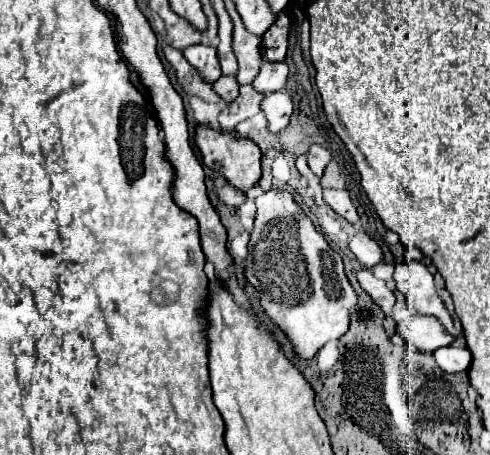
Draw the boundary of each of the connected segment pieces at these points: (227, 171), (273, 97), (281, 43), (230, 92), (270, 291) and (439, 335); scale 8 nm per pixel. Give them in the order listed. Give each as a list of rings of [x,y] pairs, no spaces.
[[[201,124],[197,126],[195,140],[197,140],[197,146],[203,154],[203,162],[211,170],[223,174],[229,180],[229,184],[233,188],[237,188],[239,192],[245,194],[247,190],[251,190],[259,182],[259,178],[261,178],[261,150],[251,140],[235,140],[229,132],[217,132],[217,130],[213,130],[209,126],[201,126]]]
[[[271,92],[261,100],[261,110],[265,112],[265,118],[269,122],[269,132],[279,134],[287,124],[289,116],[293,112],[293,102],[287,92]]]
[[[279,12],[273,26],[261,36],[263,60],[269,60],[269,62],[283,62],[285,60],[289,24],[291,24],[289,16],[285,12]]]
[[[221,76],[213,84],[213,88],[221,96],[221,100],[225,100],[225,102],[233,102],[239,96],[239,84],[237,84],[235,76]]]
[[[269,190],[261,194],[255,204],[257,218],[249,240],[245,278],[257,290],[261,290],[261,306],[265,314],[289,338],[297,358],[311,360],[327,342],[339,340],[349,330],[349,314],[357,304],[357,294],[343,272],[341,256],[325,242],[323,234],[317,232],[313,222],[305,216],[299,204],[295,204],[293,196],[287,190]]]
[[[415,314],[405,324],[397,324],[397,334],[411,342],[419,352],[435,352],[437,348],[449,346],[453,336],[433,316]]]

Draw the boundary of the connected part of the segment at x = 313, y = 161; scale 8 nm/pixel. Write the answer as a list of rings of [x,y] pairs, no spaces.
[[[313,144],[313,146],[309,148],[309,152],[307,152],[307,164],[309,164],[309,168],[313,170],[313,174],[321,176],[323,170],[325,170],[325,166],[327,166],[329,162],[331,162],[331,154],[329,154],[327,148],[323,148],[323,146],[319,146],[319,144]]]

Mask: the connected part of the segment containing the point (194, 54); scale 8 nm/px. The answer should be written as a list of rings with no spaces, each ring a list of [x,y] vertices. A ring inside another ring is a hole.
[[[193,44],[193,46],[183,50],[183,56],[187,58],[187,62],[195,70],[199,70],[201,78],[207,80],[209,84],[213,84],[221,76],[221,68],[219,68],[219,60],[217,60],[217,50],[213,46]]]

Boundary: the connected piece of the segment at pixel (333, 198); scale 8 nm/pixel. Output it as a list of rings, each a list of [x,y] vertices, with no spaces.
[[[325,188],[325,190],[323,190],[323,198],[325,198],[325,202],[327,202],[339,216],[343,216],[347,222],[355,224],[355,222],[359,220],[357,210],[355,210],[355,206],[351,204],[351,198],[349,198],[347,190],[331,190],[331,188]]]

